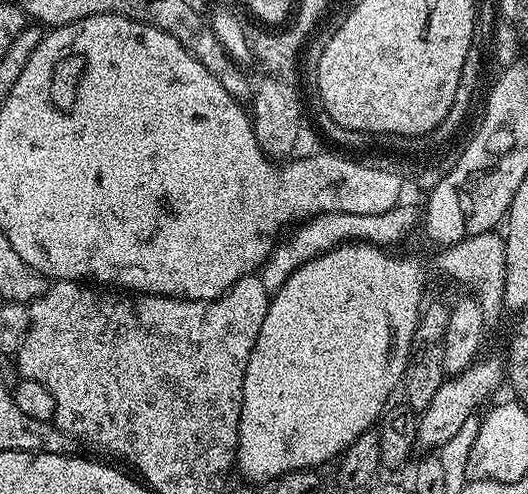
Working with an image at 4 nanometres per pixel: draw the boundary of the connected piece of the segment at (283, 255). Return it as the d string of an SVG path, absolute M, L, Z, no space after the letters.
M399 203L393 209L384 211L380 215L348 215L347 213L318 213L315 217L307 217L301 223L295 224L275 244L274 250L266 257L260 270L264 287L270 294L274 294L293 273L304 263L308 263L320 253L335 249L338 245L350 243L365 243L394 247L397 241L402 241L410 233L414 225L414 209L405 203Z

